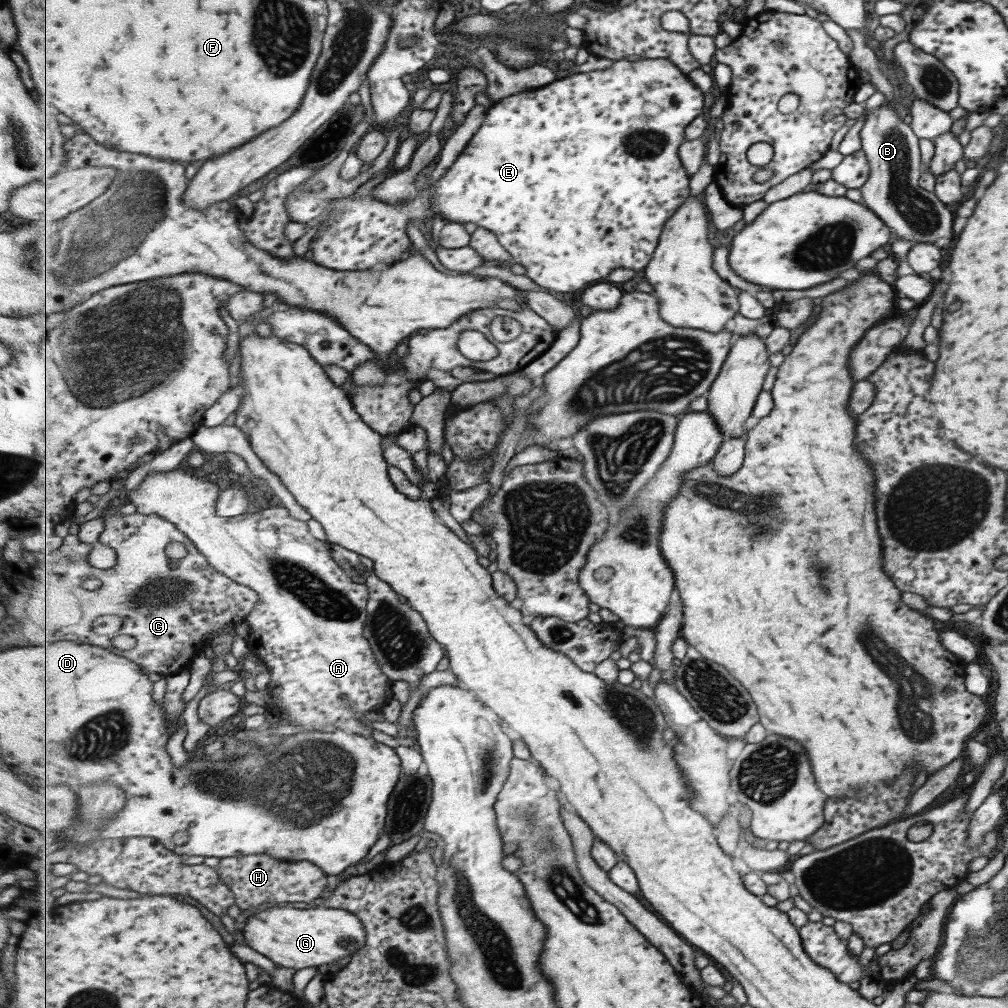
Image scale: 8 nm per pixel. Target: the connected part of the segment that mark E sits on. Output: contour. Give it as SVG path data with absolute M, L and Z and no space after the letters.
M642 58L638 61L629 61L629 59L614 61L611 67L603 70L594 70L588 73L577 72L569 78L557 79L547 86L508 96L498 103L492 104L488 109L487 117L485 117L485 122L481 125L479 132L475 133L467 148L459 155L445 176L434 184L434 189L428 185L427 189L423 189L415 200L396 202L396 204L374 198L374 194L370 193L361 199L353 198L353 194L344 196L344 198L336 198L332 202L330 210L326 212L329 218L321 223L322 225L318 228L315 239L311 243L313 260L321 266L339 271L369 270L393 265L397 261L410 257L407 255L411 250L411 238L407 235L409 220L414 220L418 224L423 222L427 216L433 218L438 213L451 223L473 222L479 227L485 227L494 232L500 243L510 252L512 263L521 264L526 269L525 275L527 277L538 286L550 291L575 293L575 290L586 289L598 281L606 280L615 268L631 268L634 271L645 270L658 249L666 222L678 212L682 204L691 195L691 176L681 159L680 148L686 141L687 126L695 121L695 118L701 116L703 110L705 110L705 94L690 79L688 74L683 73L669 59Z

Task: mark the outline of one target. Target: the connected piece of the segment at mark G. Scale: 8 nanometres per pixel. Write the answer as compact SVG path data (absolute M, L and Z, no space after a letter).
M276 905L253 916L248 915L243 927L245 933L241 941L247 940L245 944L249 948L255 948L281 966L296 970L333 964L341 958L351 957L367 943L366 926L359 915L323 905L307 909Z

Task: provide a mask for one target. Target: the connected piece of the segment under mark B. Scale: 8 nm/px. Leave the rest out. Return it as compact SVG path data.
M891 102L870 109L858 133L860 149L866 155L870 168L866 182L858 188L864 205L883 221L893 238L912 244L947 238L953 216L934 193L918 186L921 174L918 138L911 127L899 118Z

